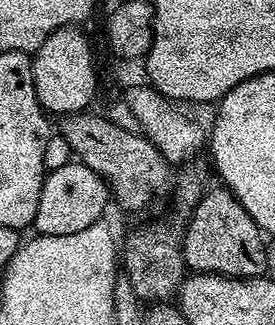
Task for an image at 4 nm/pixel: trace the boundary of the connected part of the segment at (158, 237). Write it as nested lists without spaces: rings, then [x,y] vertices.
[[[159,221],[156,225],[147,225],[129,234],[124,245],[122,242],[121,269],[129,283],[133,283],[133,291],[137,291],[140,301],[167,303],[178,294],[185,276],[180,233],[180,226]]]

